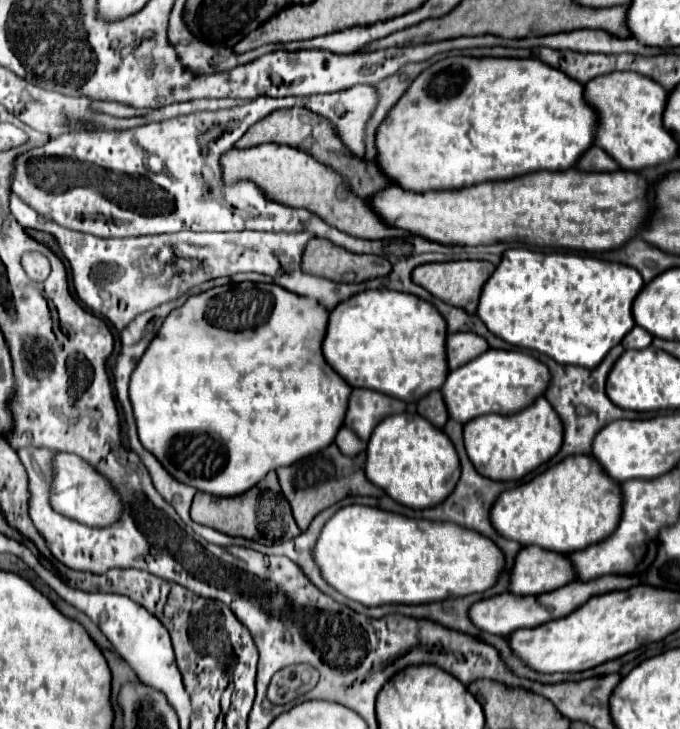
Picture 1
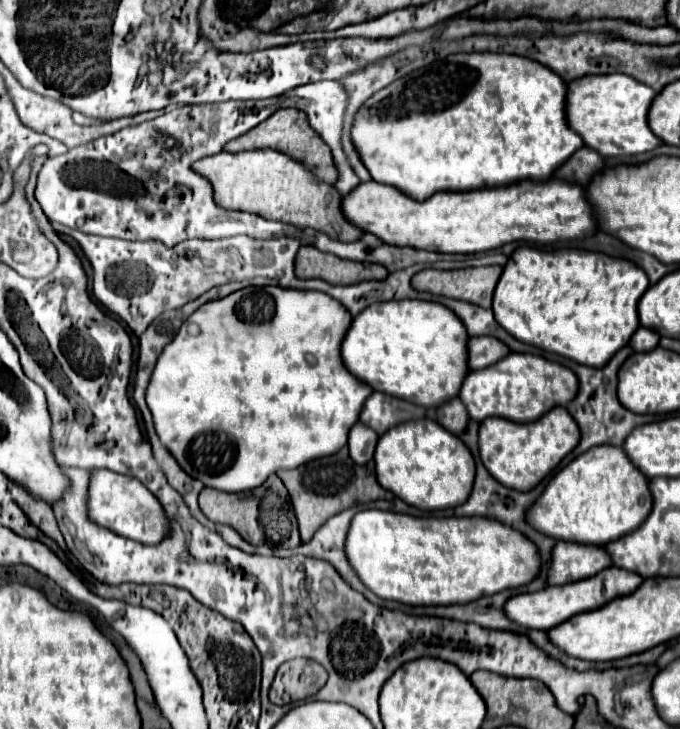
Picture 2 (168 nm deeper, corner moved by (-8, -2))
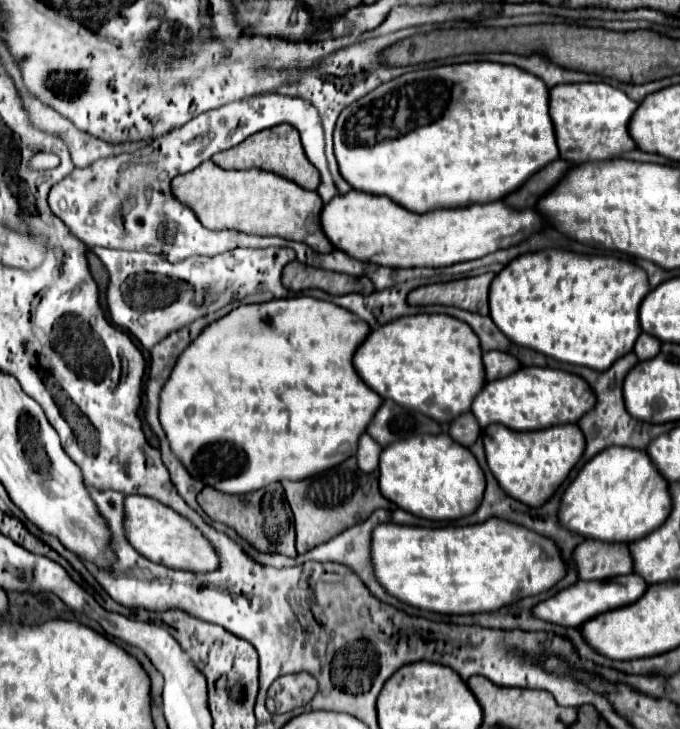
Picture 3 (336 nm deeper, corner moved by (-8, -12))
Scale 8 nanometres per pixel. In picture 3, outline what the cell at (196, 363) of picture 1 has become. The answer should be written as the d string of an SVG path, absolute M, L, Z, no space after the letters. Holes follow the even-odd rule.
M296 296L296 298L284 298L284 300L270 300L264 304L248 304L232 310L224 318L212 322L204 328L204 332L180 354L168 382L162 388L160 394L160 422L164 426L164 432L170 440L172 452L180 458L180 462L186 466L186 470L202 480L204 484L226 492L226 494L248 494L254 490L260 490L272 482L280 480L302 480L314 474L320 474L328 468L334 468L336 464L348 460L354 450L358 450L358 438L366 432L368 420L376 414L376 408L380 408L382 398L364 384L364 380L356 374L352 358L358 346L366 340L370 334L368 324L364 324L356 314L326 302L316 300L308 296Z

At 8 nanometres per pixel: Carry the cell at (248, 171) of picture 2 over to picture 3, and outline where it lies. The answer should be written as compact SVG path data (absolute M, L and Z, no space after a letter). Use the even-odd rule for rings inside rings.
M202 162L188 174L172 178L172 194L192 212L208 230L240 230L254 236L280 236L284 240L304 242L316 252L332 252L332 244L320 228L322 200L318 192L304 190L292 180L264 170L222 170L214 162Z

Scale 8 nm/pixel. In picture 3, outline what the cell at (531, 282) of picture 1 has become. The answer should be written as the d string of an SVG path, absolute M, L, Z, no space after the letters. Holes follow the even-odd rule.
M544 248L514 258L508 266L504 266L502 272L496 274L490 284L490 316L494 324L520 346L528 346L560 362L580 364L592 370L606 370L620 356L632 352L634 342L642 332L638 322L638 308L648 292L650 284L646 272L628 260Z

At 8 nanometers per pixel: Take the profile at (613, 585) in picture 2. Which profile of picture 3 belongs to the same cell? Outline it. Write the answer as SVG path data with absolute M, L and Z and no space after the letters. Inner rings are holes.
M626 574L626 576L616 576L614 580L596 580L596 582L576 582L574 586L568 586L564 590L560 590L556 596L540 602L534 608L534 614L542 620L554 622L554 624L562 624L562 626L580 626L584 624L584 620L590 620L592 616L598 616L600 612L608 612L612 608L622 608L628 606L632 602L636 602L644 592L646 592L648 584L644 584L644 580L640 580L640 576Z

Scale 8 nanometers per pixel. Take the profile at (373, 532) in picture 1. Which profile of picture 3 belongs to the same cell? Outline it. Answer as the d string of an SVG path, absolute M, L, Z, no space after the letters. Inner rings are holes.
M488 518L484 524L446 528L400 526L394 522L378 524L372 532L372 562L376 578L392 596L410 606L442 614L492 612L526 596L546 592L566 576L566 564L554 540L500 518Z

